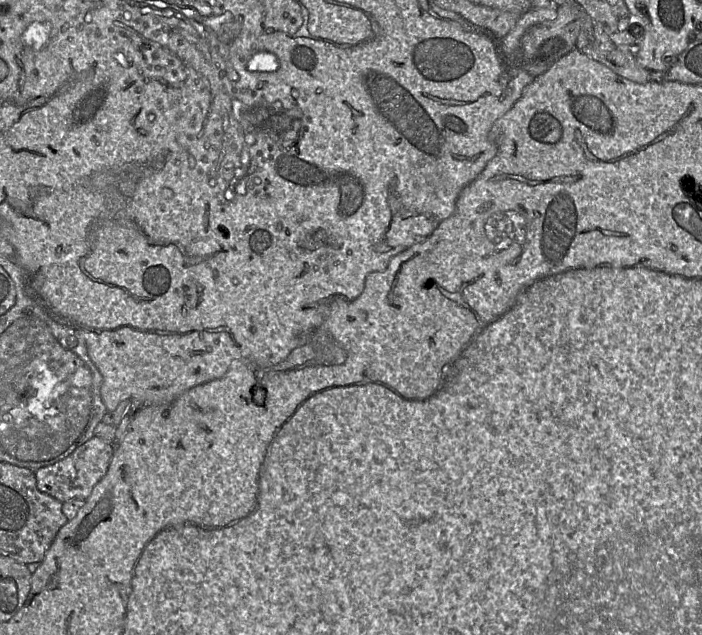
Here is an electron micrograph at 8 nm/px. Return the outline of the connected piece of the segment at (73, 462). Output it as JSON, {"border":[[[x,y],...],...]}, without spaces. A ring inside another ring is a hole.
{"border":[[[97,436],[92,437],[78,446],[70,455],[57,463],[41,467],[35,473],[37,487],[40,491],[66,502],[74,498],[86,500],[92,493],[95,485],[106,474],[114,452],[114,445],[106,443]]]}

